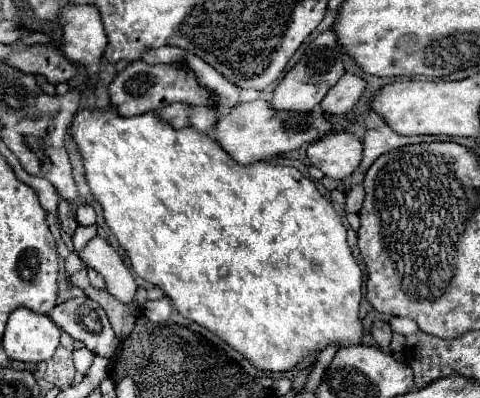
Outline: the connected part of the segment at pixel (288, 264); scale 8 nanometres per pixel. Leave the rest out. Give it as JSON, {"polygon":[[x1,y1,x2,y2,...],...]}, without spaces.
{"polygon":[[84,109,78,115,74,115,74,121,70,125,70,135,74,137,78,151,84,159,88,185,104,209,106,225,112,229,122,249,128,253,136,275,160,287,180,315,206,327,208,331,218,335,222,341,226,341,232,349,242,353,254,367,268,373,292,371,296,365,306,361,312,353,322,351,328,345,336,345,344,349,344,347,362,343,364,325,358,315,360,299,362,299,362,277,364,277,362,267,356,263,346,243,346,227,342,219,338,217,338,213,334,211,332,203,318,191,314,181,304,177,298,169,272,165,266,161,240,167,238,163,234,163,232,157,228,157,228,153,212,137,198,133,190,127,176,131,168,123,160,121,156,113,146,113,138,117,120,117,114,109,106,109,106,111]]}

